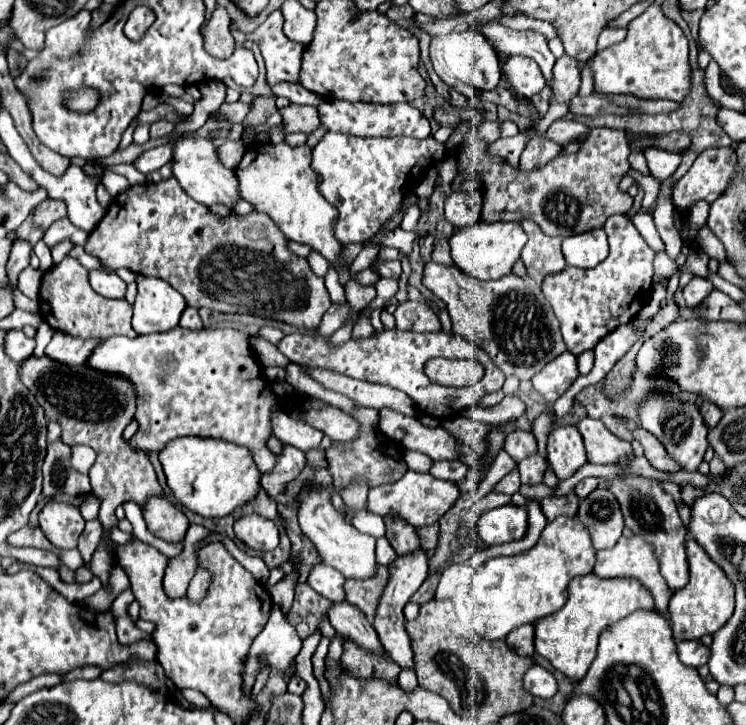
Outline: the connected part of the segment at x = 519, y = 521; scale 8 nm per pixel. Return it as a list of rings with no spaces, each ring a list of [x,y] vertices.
[[[501,506],[481,514],[477,534],[487,546],[521,540],[527,532],[527,510],[523,506]]]

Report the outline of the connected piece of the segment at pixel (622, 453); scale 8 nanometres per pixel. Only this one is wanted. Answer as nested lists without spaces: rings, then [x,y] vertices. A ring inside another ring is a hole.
[[[583,418],[577,424],[579,434],[583,436],[587,448],[587,460],[593,464],[613,464],[631,454],[631,444],[613,436],[601,420]]]

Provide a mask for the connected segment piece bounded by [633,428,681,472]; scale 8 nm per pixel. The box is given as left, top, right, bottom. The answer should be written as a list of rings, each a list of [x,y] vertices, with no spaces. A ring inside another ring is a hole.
[[[637,428],[633,432],[633,438],[641,442],[641,446],[645,448],[645,458],[649,460],[649,464],[661,472],[679,472],[679,464],[667,454],[667,450],[663,448],[663,444],[651,436],[651,432],[643,430],[643,428]]]

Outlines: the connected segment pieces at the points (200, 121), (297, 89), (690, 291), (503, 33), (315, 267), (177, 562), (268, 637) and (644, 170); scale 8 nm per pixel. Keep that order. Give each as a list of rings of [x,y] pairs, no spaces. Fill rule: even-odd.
[[[211,80],[211,82],[203,82],[197,84],[199,92],[203,94],[197,102],[195,102],[195,112],[189,116],[187,122],[179,122],[177,124],[177,132],[171,136],[179,136],[179,134],[187,134],[187,132],[195,132],[197,128],[201,128],[209,114],[215,112],[223,102],[225,102],[225,84]]]
[[[283,82],[283,84],[273,86],[271,90],[273,90],[273,94],[275,94],[275,96],[285,96],[285,98],[289,98],[291,102],[295,102],[295,104],[299,105],[317,106],[317,104],[321,102],[321,98],[319,98],[319,96],[315,96],[313,92],[305,90],[305,88],[303,88],[303,86],[299,86],[299,84]]]
[[[693,282],[687,284],[683,288],[683,296],[685,296],[687,306],[697,306],[699,302],[703,302],[711,294],[711,290],[713,290],[713,286],[709,282],[705,286],[693,286]]]
[[[497,22],[483,26],[481,32],[487,36],[487,40],[495,46],[497,52],[505,52],[509,56],[521,54],[521,56],[533,58],[545,76],[547,86],[551,86],[555,56],[551,54],[549,46],[547,46],[547,38],[541,32],[537,32],[537,30],[511,30],[511,28],[497,24]]]
[[[312,251],[307,257],[307,261],[315,275],[325,277],[329,268],[329,263],[321,254]]]
[[[197,524],[189,526],[189,530],[185,534],[183,552],[179,556],[175,556],[175,558],[169,558],[165,578],[163,578],[163,590],[173,600],[187,592],[187,586],[189,586],[189,582],[195,576],[195,570],[197,570],[197,554],[199,554],[199,548],[201,548],[199,544],[209,534],[211,532],[207,528],[203,528],[203,526],[197,526]]]
[[[273,606],[267,626],[253,640],[247,658],[266,653],[273,668],[285,670],[289,668],[291,660],[299,654],[299,650],[301,650],[301,638],[297,636],[295,628],[287,622],[287,618],[281,614],[281,610]]]
[[[631,150],[631,154],[629,154],[629,164],[631,164],[633,170],[637,170],[637,172],[641,172],[641,174],[649,174],[647,160],[645,160],[643,152],[633,152],[633,150]]]

